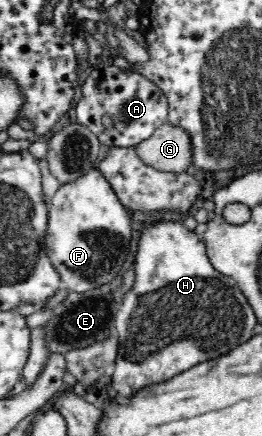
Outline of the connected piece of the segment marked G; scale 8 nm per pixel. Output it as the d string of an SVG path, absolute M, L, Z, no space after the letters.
M165 122L164 125L161 125L161 128L154 131L152 137L135 145L134 148L138 159L141 159L144 165L162 173L182 173L192 163L191 139L183 129L174 127L169 122Z

